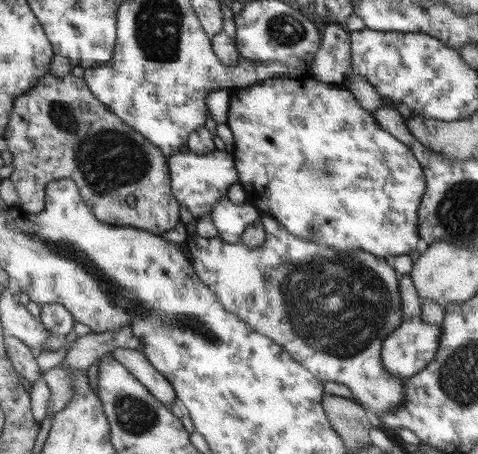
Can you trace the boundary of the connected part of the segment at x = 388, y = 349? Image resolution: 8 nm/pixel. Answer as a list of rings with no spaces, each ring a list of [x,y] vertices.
[[[421,315],[413,316],[403,321],[393,333],[382,342],[382,363],[387,372],[397,378],[406,379],[415,376],[437,357],[439,341],[441,341],[442,326],[430,325],[421,320]]]

